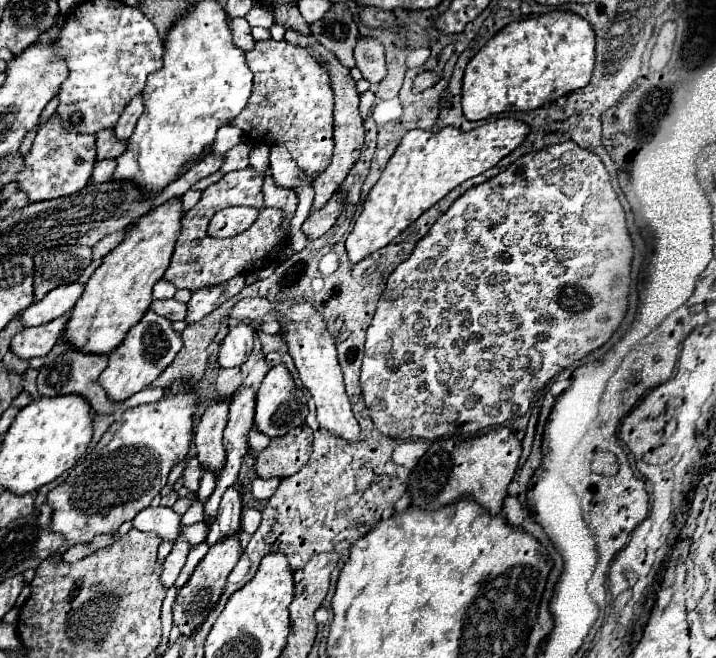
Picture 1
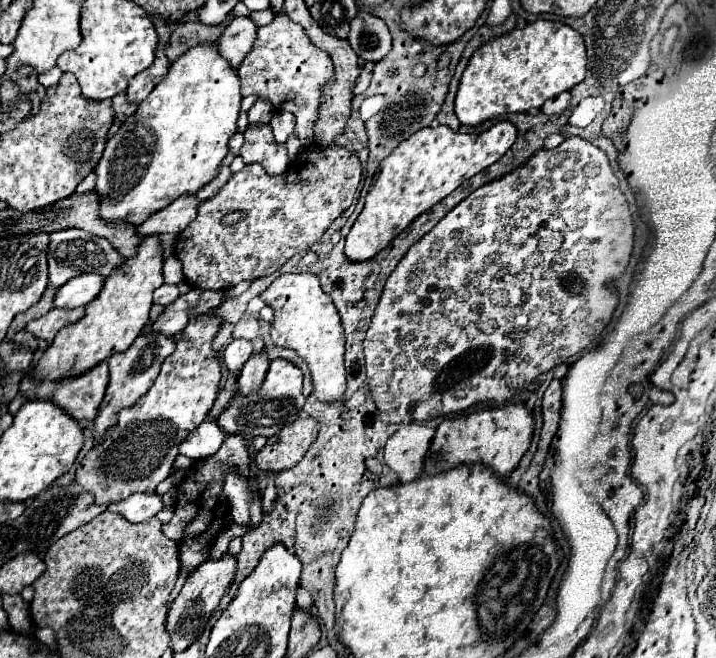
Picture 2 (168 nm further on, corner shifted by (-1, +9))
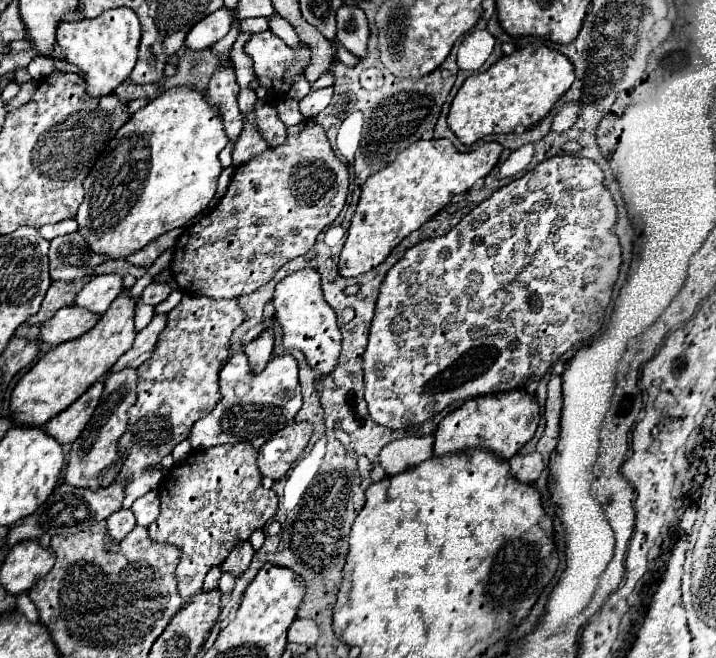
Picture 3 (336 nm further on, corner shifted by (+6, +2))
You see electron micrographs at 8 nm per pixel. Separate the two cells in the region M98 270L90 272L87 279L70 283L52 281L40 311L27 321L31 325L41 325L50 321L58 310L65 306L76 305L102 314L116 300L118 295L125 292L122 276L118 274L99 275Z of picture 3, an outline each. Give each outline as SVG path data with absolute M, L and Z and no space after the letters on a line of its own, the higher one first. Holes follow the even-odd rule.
M94 270L94 272L90 272L90 276L87 279L80 279L70 283L52 281L46 297L44 297L40 311L32 315L27 323L31 325L41 325L43 322L50 321L50 318L52 318L58 310L61 310L61 308L74 305L74 301L79 292L84 289L84 286L86 286L91 279L98 276L98 274L100 274L100 272Z
M103 274L91 279L79 292L74 305L102 314L125 292L122 276L118 274Z

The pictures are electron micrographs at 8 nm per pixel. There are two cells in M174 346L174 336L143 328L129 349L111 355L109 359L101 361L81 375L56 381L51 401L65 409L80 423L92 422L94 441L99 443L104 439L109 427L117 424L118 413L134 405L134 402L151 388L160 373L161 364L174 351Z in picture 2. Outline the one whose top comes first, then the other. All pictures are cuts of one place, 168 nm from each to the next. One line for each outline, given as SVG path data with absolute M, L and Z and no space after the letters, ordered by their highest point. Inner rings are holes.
M143 328L142 333L133 340L129 349L120 351L106 359L109 369L108 387L98 415L92 422L96 443L104 439L105 432L108 432L109 427L117 424L118 413L134 405L134 402L151 388L160 373L161 364L174 351L174 346L174 336L166 336L164 333L147 331L147 328Z
M101 361L81 375L56 381L51 401L80 423L93 422L105 397L108 379L107 361Z

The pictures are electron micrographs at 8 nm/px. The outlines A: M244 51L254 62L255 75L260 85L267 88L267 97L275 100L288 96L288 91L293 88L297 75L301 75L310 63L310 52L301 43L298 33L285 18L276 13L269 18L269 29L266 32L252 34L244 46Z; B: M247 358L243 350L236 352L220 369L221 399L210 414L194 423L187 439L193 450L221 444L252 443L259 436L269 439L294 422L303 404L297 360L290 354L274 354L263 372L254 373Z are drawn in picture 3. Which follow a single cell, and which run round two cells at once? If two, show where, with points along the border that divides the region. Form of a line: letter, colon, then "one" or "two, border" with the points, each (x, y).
A: two, border (269, 29), (289, 47), (297, 48), (301, 43)
B: one

